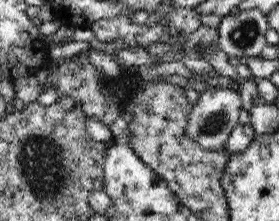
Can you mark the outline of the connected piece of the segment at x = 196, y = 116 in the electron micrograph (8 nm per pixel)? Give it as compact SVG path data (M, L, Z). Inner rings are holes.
M216 88L200 93L197 103L187 114L187 138L198 143L206 151L219 152L224 149L229 135L238 124L240 108L242 108L242 99L239 92L234 89Z

